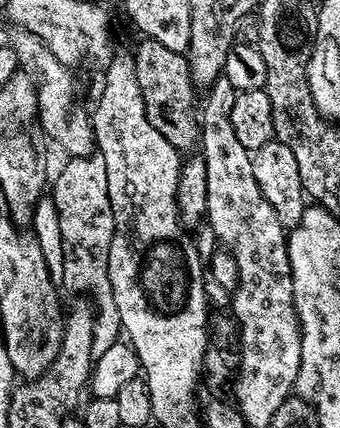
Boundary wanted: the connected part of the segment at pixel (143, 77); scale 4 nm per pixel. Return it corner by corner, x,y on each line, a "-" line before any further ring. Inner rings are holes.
147,38
139,42
141,44
134,51
134,74
138,74
138,90
142,90
146,118
150,118
150,126
154,126
177,152
191,153
200,143
201,117
198,115
198,96
196,100
198,89
192,82
188,57
162,46
162,42

